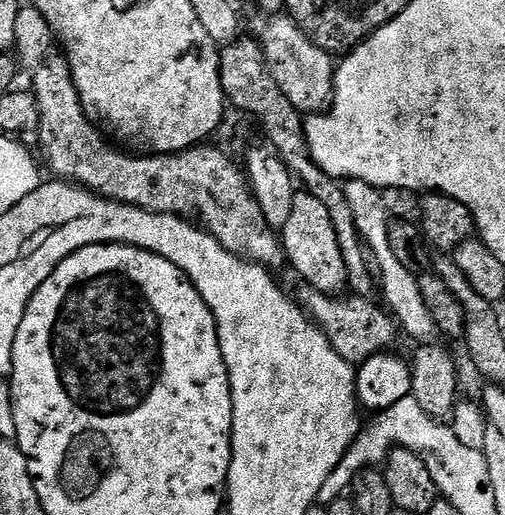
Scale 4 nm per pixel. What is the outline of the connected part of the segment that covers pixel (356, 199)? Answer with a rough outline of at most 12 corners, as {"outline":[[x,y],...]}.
{"outline":[[353,180],[343,185],[377,281],[402,332],[430,342],[437,330],[419,277],[389,248],[384,194]]}

